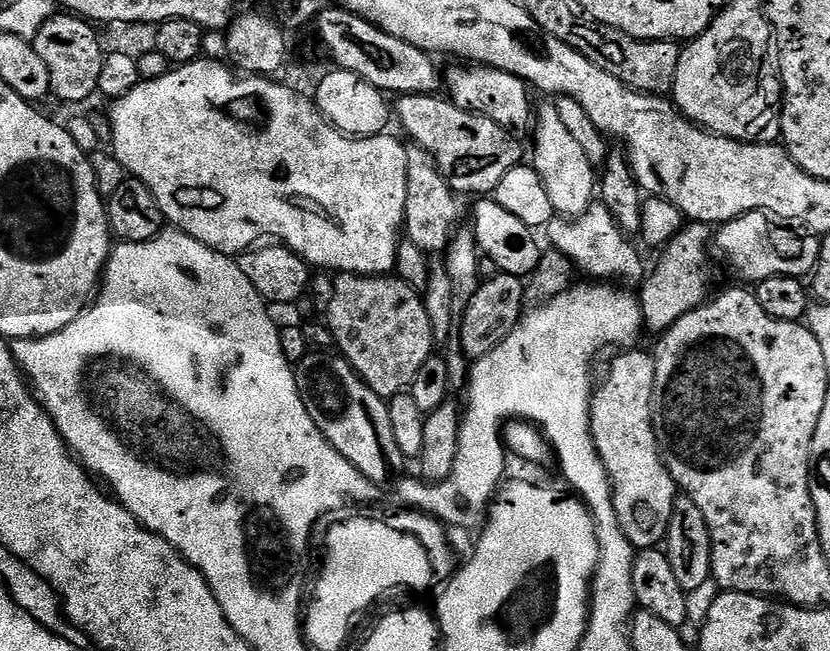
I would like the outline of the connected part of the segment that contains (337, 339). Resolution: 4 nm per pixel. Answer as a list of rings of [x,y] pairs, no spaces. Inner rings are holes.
[[[352,272],[339,273],[334,279],[334,298],[326,309],[326,316],[328,316],[326,317],[326,323],[332,330],[335,347],[342,353],[344,359],[350,362],[350,366],[360,375],[362,382],[366,382],[366,386],[370,386],[370,390],[374,390],[374,394],[379,396],[391,398],[402,391],[411,389],[418,370],[422,370],[422,362],[426,362],[426,358],[430,358],[434,354],[434,348],[432,348],[434,337],[432,327],[430,326],[430,314],[426,314],[426,306],[424,305],[421,293],[415,292],[407,282],[395,274],[386,276],[355,276]]]

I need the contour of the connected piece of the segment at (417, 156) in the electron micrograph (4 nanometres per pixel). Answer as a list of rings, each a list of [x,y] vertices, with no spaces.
[[[409,143],[406,147],[406,238],[429,254],[443,253],[457,227],[460,208],[456,205],[457,193],[453,192],[447,178],[440,173],[434,158],[422,146]]]

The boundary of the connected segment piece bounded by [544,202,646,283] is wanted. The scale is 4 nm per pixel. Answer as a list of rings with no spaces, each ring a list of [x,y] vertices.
[[[594,202],[582,215],[569,220],[554,216],[544,229],[549,244],[555,251],[571,258],[573,265],[592,275],[596,280],[612,280],[618,275],[639,283],[646,274],[644,264],[632,246],[631,240],[616,224],[616,220],[603,202]]]

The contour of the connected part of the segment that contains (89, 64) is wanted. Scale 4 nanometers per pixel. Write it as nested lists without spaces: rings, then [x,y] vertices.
[[[53,14],[36,35],[34,43],[38,56],[42,58],[42,62],[46,62],[46,70],[50,70],[52,92],[68,104],[80,104],[92,95],[97,95],[97,84],[99,75],[102,74],[106,48],[100,45],[100,36],[95,30],[97,31],[81,16]]]

